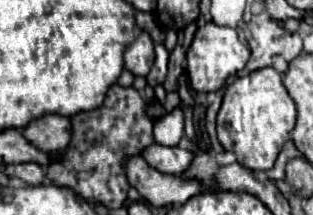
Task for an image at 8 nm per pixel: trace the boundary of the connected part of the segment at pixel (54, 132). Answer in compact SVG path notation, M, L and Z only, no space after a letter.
M46 114L22 128L22 136L42 152L58 152L70 140L70 120L58 114Z

